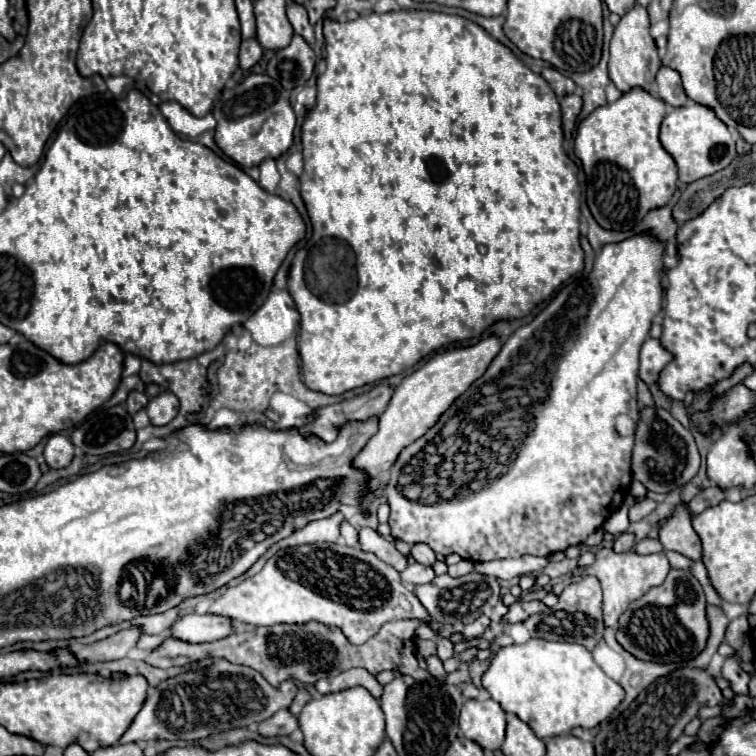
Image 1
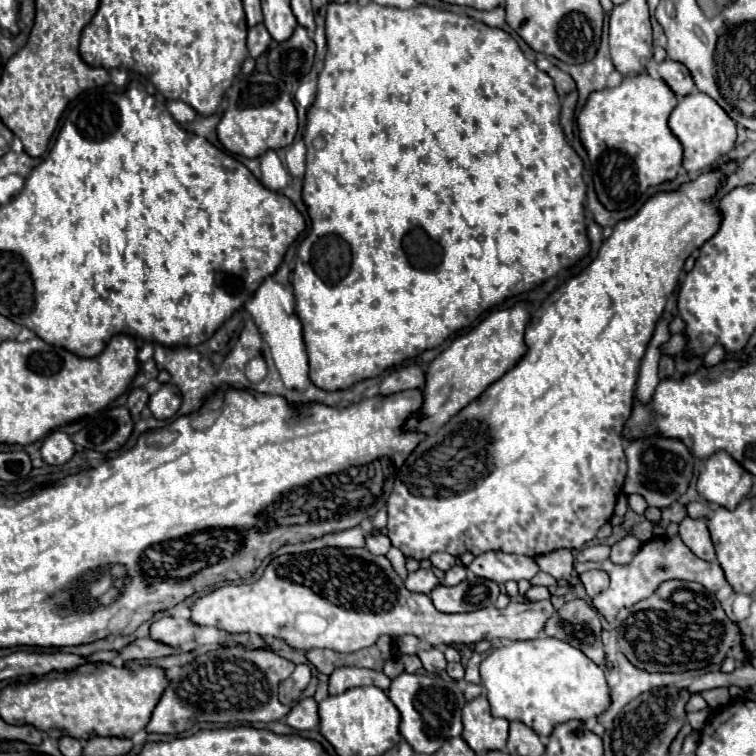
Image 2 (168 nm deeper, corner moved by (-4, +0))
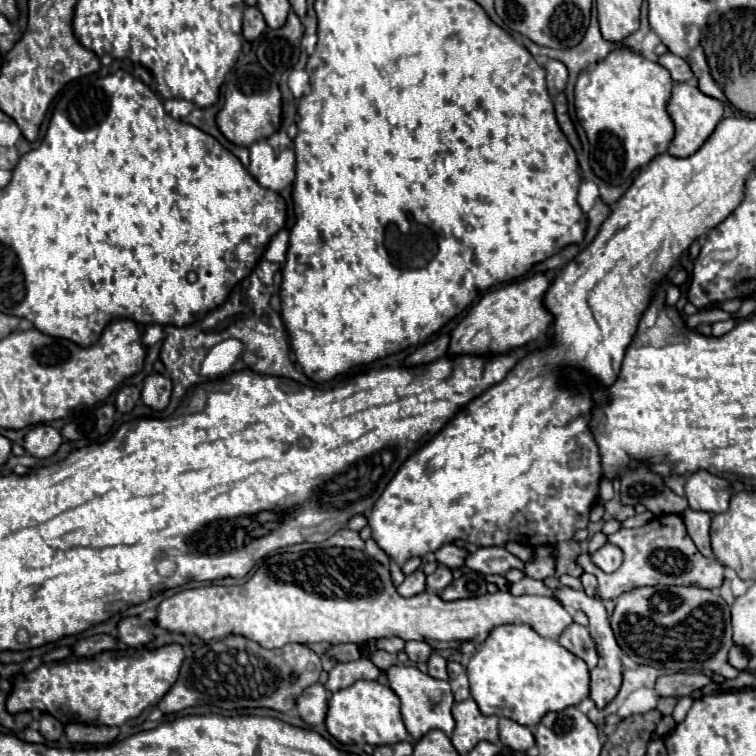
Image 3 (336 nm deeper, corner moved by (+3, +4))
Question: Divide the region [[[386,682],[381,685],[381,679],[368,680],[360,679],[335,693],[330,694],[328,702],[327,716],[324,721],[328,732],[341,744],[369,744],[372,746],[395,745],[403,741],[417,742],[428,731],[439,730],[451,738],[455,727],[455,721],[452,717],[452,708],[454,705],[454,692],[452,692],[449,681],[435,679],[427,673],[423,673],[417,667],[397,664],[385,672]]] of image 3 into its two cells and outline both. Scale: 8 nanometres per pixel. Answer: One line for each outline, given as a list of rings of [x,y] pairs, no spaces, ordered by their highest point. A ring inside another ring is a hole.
[[[397,664],[385,672],[386,682],[395,694],[399,696],[401,702],[401,712],[405,728],[409,732],[411,741],[417,742],[428,731],[439,730],[451,738],[455,727],[455,721],[452,717],[452,708],[454,705],[454,692],[452,692],[449,681],[435,679],[427,673],[423,673],[417,667]]]
[[[360,679],[346,689],[330,694],[324,724],[337,742],[380,746],[411,741],[403,722],[399,696],[387,682],[383,682],[383,685],[381,682],[381,679]]]

